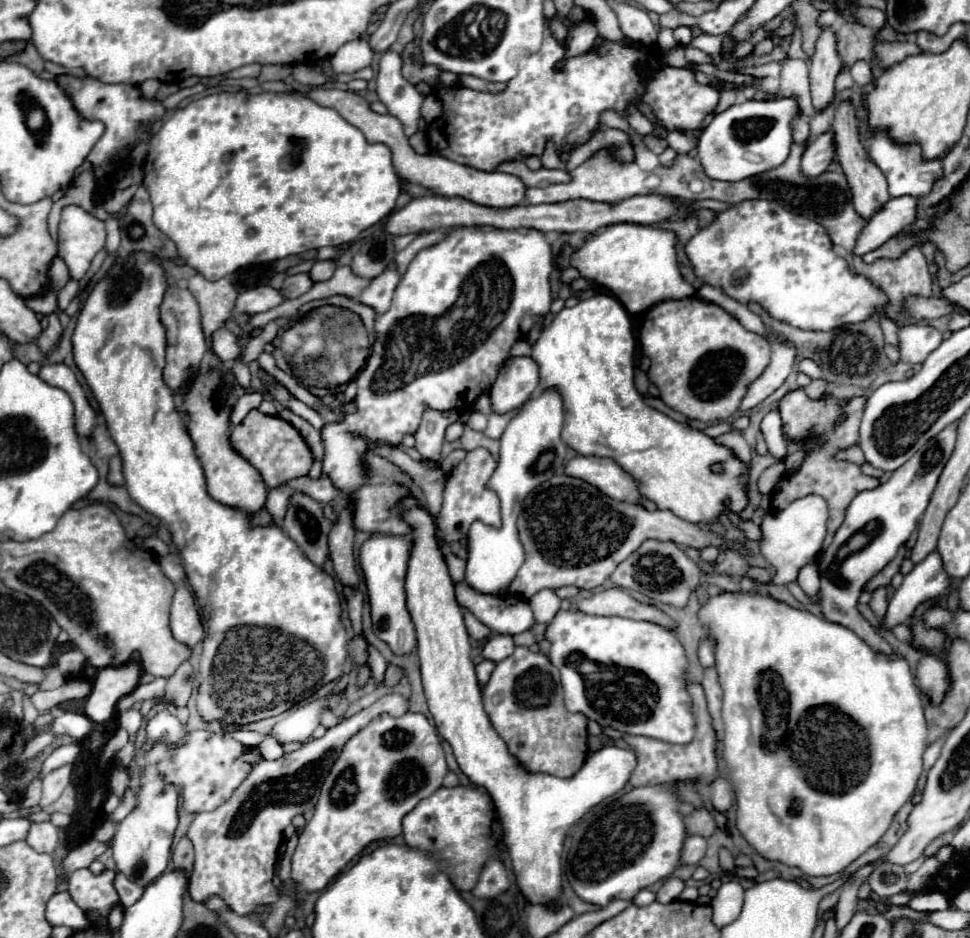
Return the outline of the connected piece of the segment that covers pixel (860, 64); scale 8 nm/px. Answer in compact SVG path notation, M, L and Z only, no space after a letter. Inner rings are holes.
M857 61L853 67L851 67L851 75L853 75L853 81L859 85L859 87L865 87L869 83L873 83L873 69L867 61Z

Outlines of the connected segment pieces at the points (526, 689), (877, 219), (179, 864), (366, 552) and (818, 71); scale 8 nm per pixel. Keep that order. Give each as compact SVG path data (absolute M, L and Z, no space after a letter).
M515 647L511 657L497 663L487 687L483 689L483 705L485 705L485 713L491 719L493 729L507 743L509 753L529 773L571 777L581 769L581 765L587 757L587 717L583 713L569 713L565 709L559 669L555 669L555 665L551 665L547 655L535 653L529 647Z
M909 195L889 199L885 207L881 207L861 229L853 253L865 255L895 237L905 225L911 225L915 221L915 205L917 197Z
M183 837L175 851L173 851L173 865L177 871L181 871L183 875L191 875L191 865L193 865L193 845L187 837Z
M375 535L361 547L361 569L369 591L373 631L379 639L383 639L391 647L395 655L407 655L417 647L415 627L405 607L405 589L403 589L409 549L411 541L407 537L391 537L391 535Z
M827 27L819 41L815 55L811 57L811 99L817 111L825 111L835 101L835 77L839 75L843 63L835 51L835 31Z

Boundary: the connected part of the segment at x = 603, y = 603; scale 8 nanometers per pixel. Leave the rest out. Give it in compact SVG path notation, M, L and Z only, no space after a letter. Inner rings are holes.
M605 589L593 593L589 599L577 599L577 609L591 615L619 615L627 619L641 619L673 629L673 621L659 609L635 601L625 589Z

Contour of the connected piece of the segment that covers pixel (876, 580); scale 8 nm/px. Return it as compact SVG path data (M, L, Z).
M901 547L899 553L895 555L895 559L893 559L881 573L877 573L877 575L865 585L865 591L875 591L875 589L879 589L879 587L887 587L887 585L891 583L891 577L893 577L895 573L899 573L899 567L901 567L903 559L905 559L905 547Z

